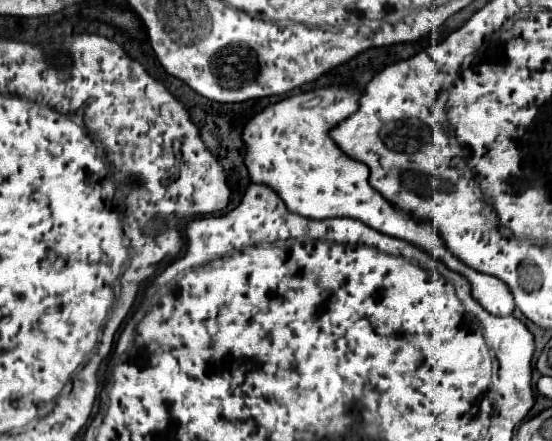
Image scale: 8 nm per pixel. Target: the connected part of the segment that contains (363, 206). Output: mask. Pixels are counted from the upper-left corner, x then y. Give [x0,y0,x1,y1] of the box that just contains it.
[244,85,514,315]

